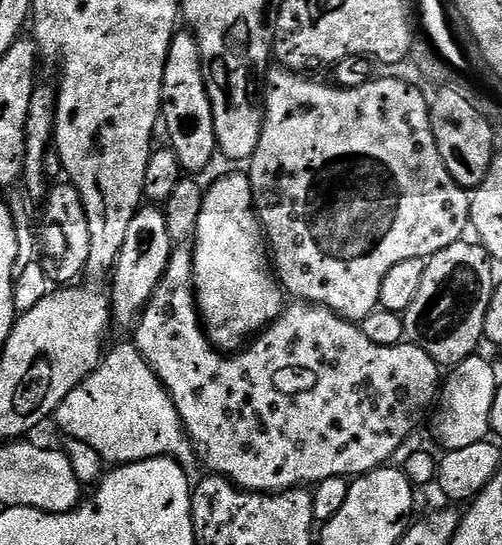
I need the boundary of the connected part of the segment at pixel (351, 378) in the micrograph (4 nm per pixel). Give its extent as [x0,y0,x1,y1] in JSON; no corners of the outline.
[134,248,442,494]

